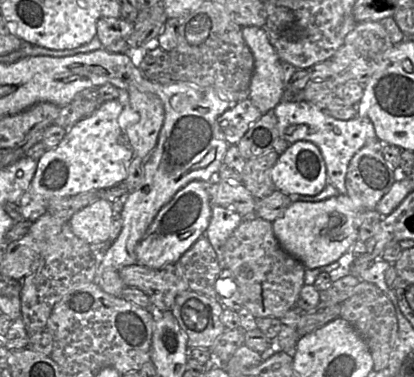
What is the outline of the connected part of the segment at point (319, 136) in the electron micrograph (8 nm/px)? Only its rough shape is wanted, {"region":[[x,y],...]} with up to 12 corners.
{"region":[[282,62],[280,138],[321,151],[328,183],[346,194],[352,157],[377,139],[373,123],[338,120],[287,88],[297,68]]}

